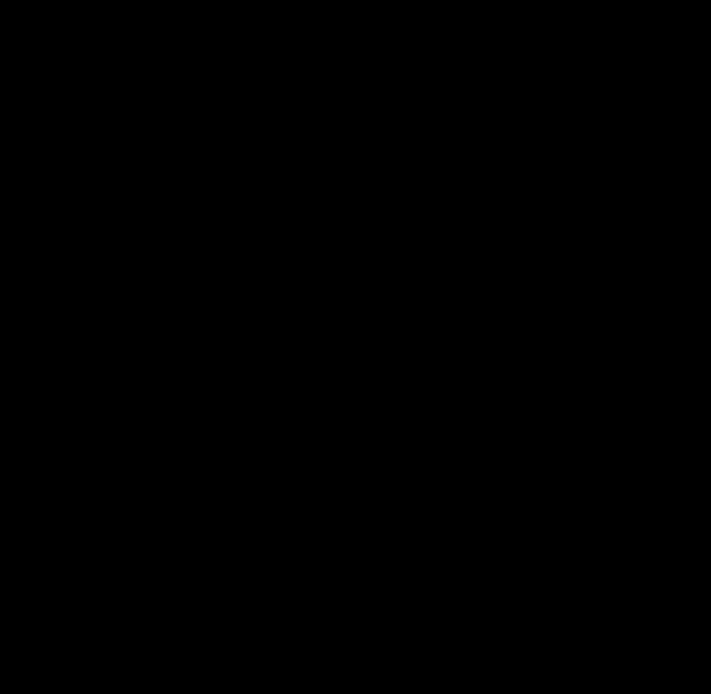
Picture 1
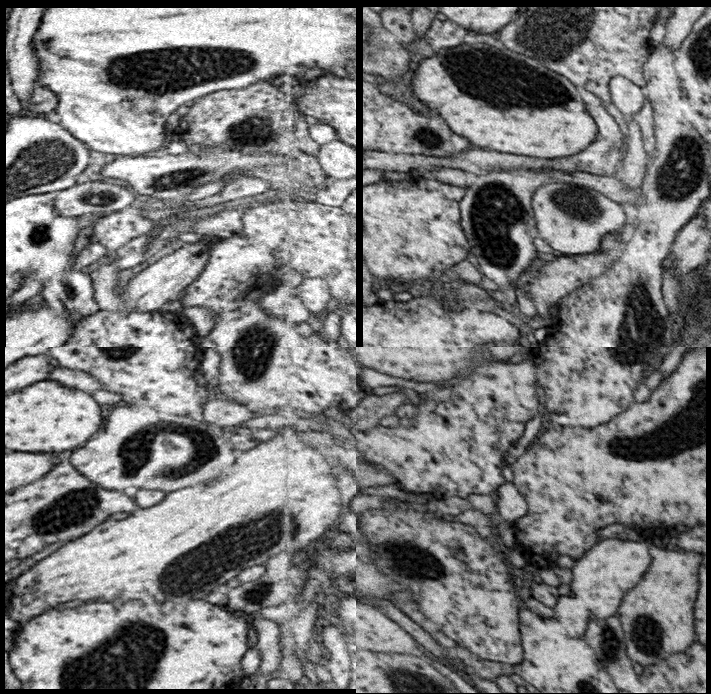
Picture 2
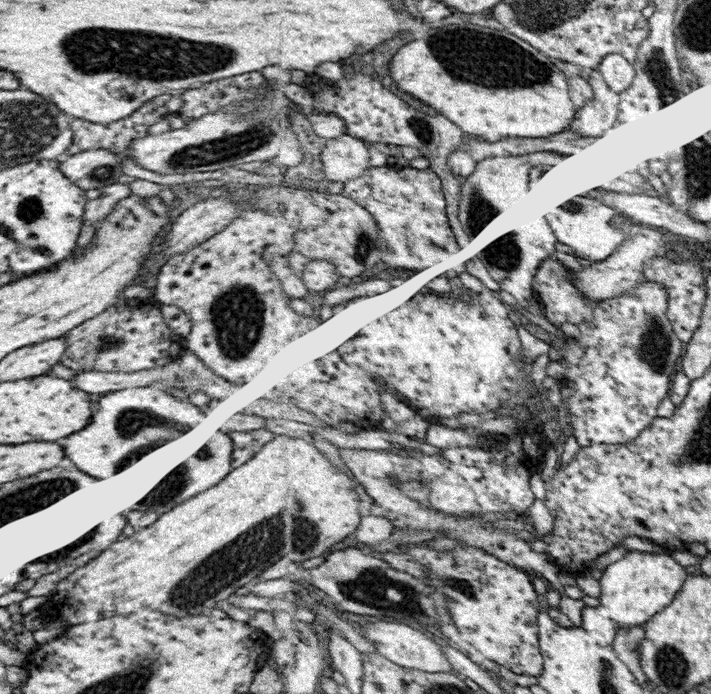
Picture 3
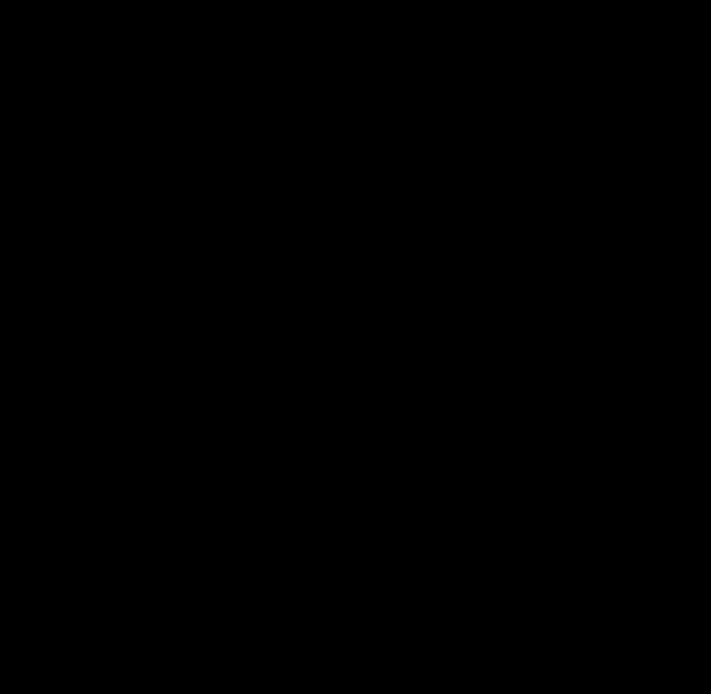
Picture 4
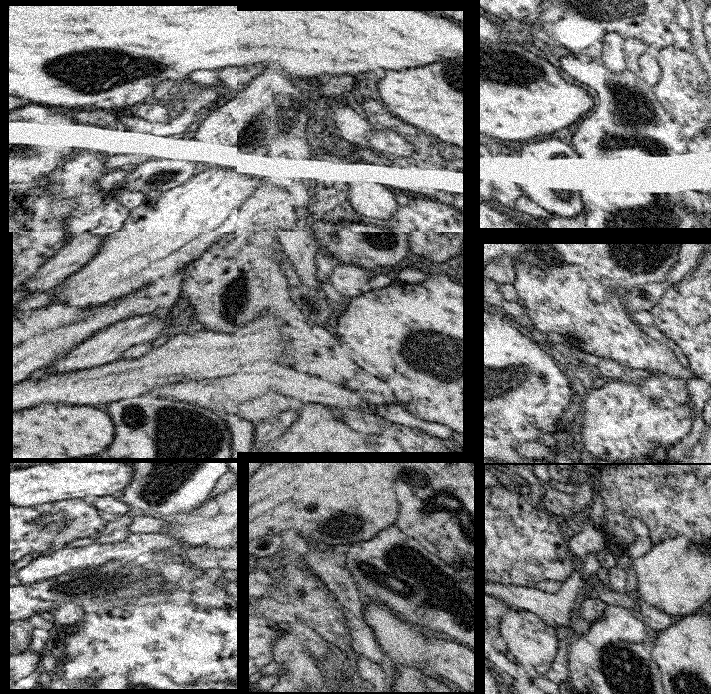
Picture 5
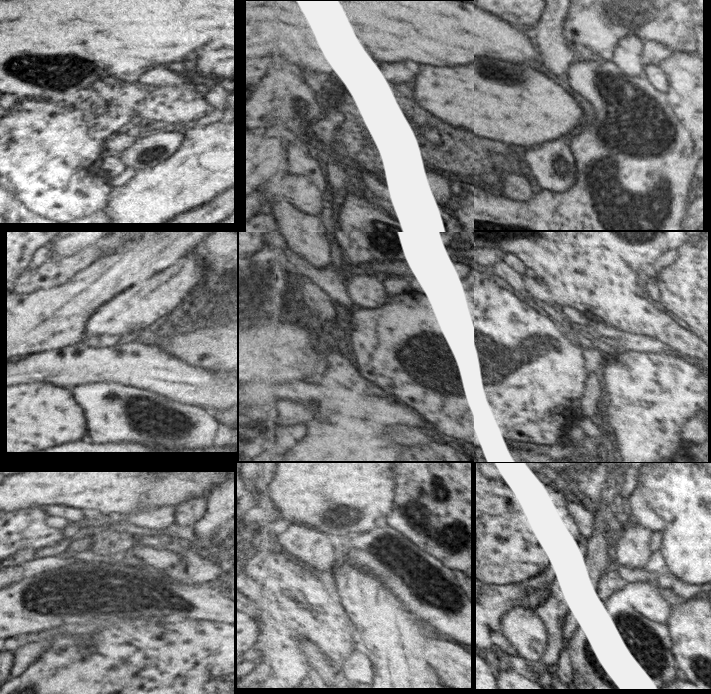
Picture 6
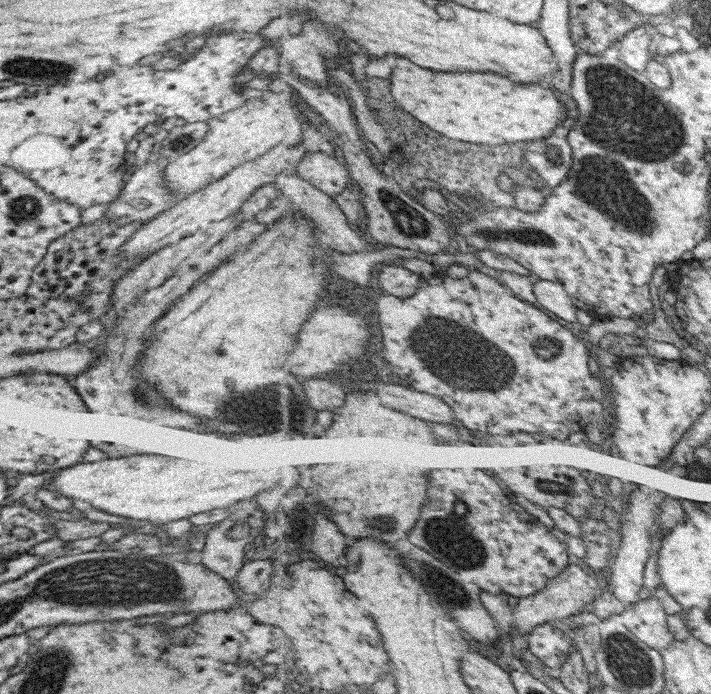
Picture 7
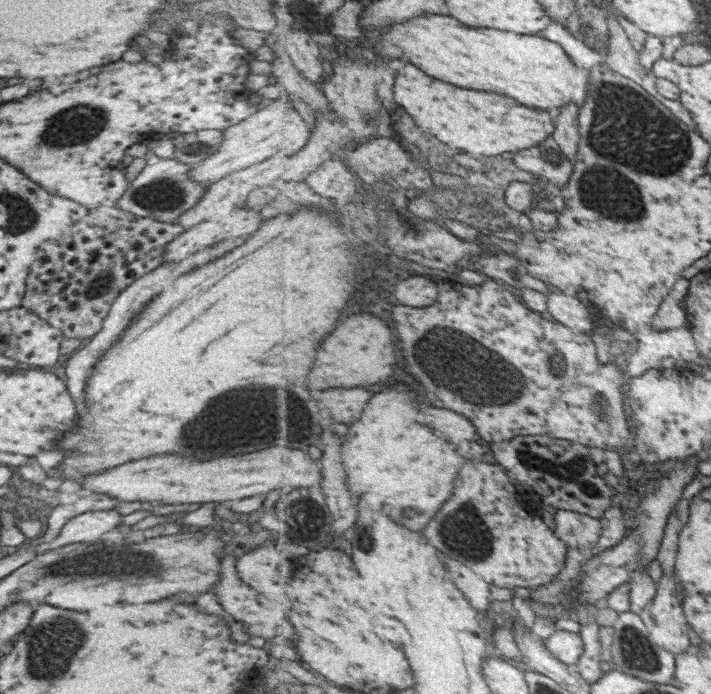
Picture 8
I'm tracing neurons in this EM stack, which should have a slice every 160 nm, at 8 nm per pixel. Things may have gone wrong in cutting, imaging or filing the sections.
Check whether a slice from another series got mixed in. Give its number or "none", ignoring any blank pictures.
none

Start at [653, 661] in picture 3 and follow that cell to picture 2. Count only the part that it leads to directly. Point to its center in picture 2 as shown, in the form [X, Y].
[658, 619]

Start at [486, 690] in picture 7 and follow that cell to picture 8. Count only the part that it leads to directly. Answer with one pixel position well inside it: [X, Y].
[506, 678]

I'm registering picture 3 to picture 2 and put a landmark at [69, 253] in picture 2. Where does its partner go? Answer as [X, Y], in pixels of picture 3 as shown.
[58, 237]

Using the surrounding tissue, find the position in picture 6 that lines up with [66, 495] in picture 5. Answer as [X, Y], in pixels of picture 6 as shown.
[41, 505]

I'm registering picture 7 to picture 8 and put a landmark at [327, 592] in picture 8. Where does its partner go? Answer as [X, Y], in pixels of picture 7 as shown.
[326, 601]

